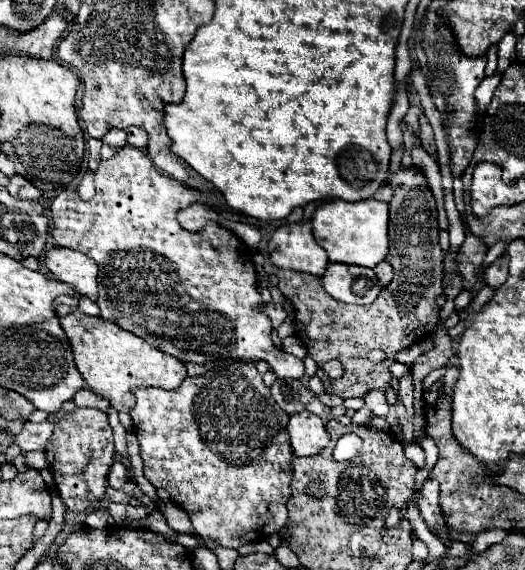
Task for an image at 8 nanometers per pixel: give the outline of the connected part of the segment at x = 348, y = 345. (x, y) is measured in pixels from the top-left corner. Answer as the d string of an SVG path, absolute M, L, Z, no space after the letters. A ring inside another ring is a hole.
M399 170L391 178L393 198L389 210L389 254L387 262L393 266L395 276L389 286L385 286L377 300L369 306L351 306L337 302L325 294L321 280L313 274L303 274L295 270L277 270L277 288L295 306L295 322L299 328L297 336L305 344L309 356L317 364L325 364L333 358L341 360L345 374L333 382L319 368L325 392L337 394L341 398L365 398L373 388L385 392L389 406L397 404L397 392L391 388L389 366L395 364L395 356L407 350L411 344L427 340L439 322L437 296L443 292L443 258L445 252L439 246L439 226L435 198L429 192L425 178L417 170ZM381 348L387 360L381 366L373 366L367 360L367 350Z

